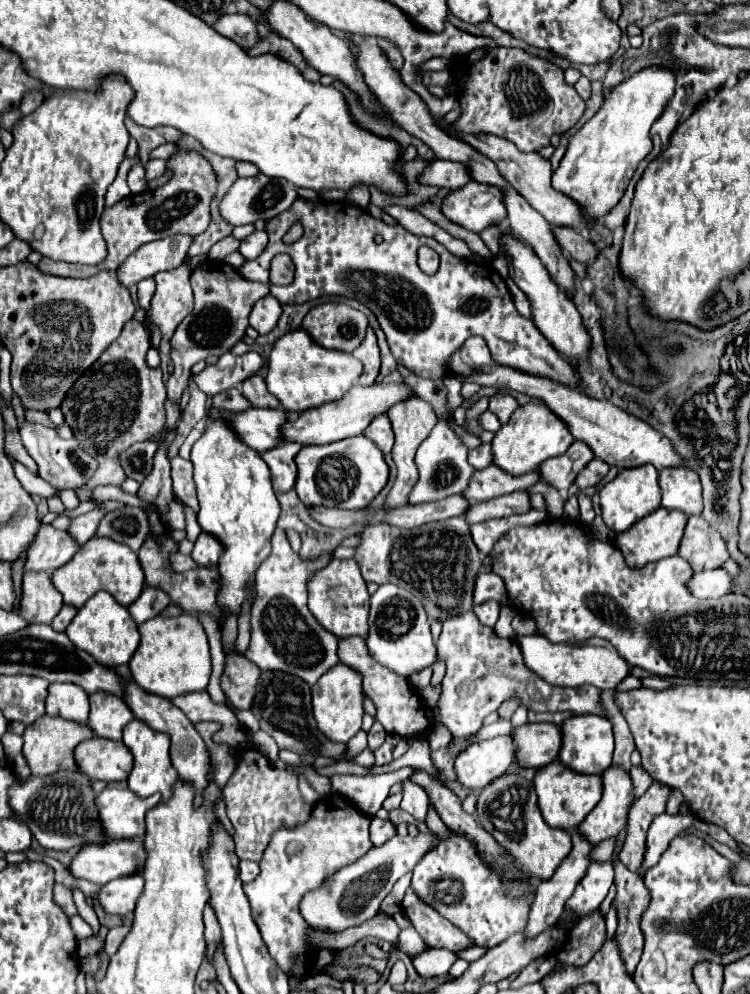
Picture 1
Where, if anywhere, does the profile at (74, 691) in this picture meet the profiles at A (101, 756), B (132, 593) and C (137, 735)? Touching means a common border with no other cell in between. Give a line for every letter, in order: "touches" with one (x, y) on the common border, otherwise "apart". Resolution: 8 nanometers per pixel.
A: apart
B: apart
C: apart

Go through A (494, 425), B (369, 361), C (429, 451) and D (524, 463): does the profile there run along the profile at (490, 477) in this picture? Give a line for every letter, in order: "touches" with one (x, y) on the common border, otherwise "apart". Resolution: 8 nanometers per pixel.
A: apart
B: apart
C: touches (468, 482)
D: touches (510, 473)

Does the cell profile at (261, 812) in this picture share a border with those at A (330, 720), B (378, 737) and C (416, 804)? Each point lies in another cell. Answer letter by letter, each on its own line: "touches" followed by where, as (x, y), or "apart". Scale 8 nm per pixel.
A: apart
B: apart
C: apart

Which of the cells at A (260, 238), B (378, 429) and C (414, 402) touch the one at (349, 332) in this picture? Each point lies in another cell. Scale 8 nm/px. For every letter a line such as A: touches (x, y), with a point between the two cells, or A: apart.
A: apart
B: apart
C: apart

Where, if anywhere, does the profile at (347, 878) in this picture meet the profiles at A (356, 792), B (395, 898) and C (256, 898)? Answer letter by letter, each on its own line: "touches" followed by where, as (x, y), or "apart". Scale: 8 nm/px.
A: apart
B: touches (392, 887)
C: touches (322, 885)

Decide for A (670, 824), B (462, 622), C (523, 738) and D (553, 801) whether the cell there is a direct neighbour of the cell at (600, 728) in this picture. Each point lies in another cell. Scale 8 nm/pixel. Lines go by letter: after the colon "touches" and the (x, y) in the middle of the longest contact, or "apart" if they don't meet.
A: apart
B: touches (589, 713)
C: touches (561, 742)
D: touches (577, 771)

